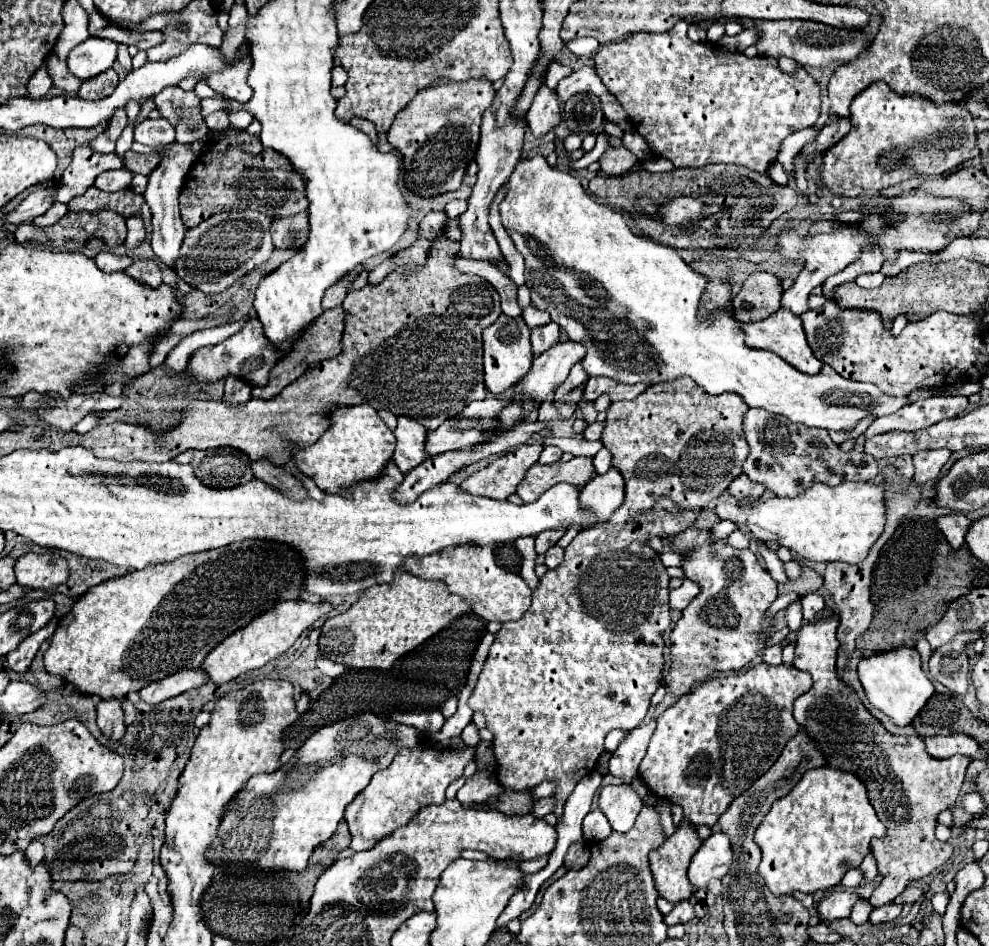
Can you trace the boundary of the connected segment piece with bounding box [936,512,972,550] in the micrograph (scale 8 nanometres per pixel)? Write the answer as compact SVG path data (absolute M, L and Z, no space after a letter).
M956 512L956 514L950 514L950 516L938 518L936 524L942 530L942 534L946 536L948 544L958 550L958 548L964 546L964 536L966 536L966 532L968 532L968 528L970 528L972 522L964 514Z

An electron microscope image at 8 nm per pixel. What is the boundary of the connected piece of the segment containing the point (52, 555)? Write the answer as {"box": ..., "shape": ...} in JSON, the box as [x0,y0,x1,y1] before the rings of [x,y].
{"box":[14,552,68,590],"shape":[[[58,552],[24,554],[14,564],[16,582],[34,590],[50,590],[68,582],[68,562]]]}

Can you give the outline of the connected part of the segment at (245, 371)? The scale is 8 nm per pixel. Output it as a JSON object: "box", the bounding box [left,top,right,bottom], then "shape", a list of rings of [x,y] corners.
{"box":[186,318,278,388],"shape":[[[254,318],[254,320],[248,320],[240,332],[226,338],[224,342],[196,350],[188,360],[186,374],[194,382],[210,382],[210,384],[226,378],[226,376],[236,376],[236,378],[242,378],[244,382],[248,382],[250,386],[262,388],[262,386],[266,386],[268,374],[276,362],[278,362],[276,354],[272,354],[270,342],[266,340],[266,336],[262,332],[262,324],[258,318]]]}

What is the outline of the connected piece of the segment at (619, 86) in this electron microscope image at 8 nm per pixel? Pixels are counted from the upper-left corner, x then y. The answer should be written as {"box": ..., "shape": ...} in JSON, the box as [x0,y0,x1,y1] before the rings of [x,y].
{"box":[592,20,820,174],"shape":[[[680,20],[674,24],[672,30],[664,32],[664,34],[632,34],[632,38],[614,42],[614,44],[604,44],[598,48],[598,52],[592,56],[594,60],[594,68],[596,74],[600,76],[600,80],[608,86],[610,92],[614,92],[614,96],[618,98],[618,102],[626,108],[626,112],[630,114],[630,122],[636,128],[638,134],[644,136],[644,140],[648,142],[650,150],[662,158],[668,158],[674,166],[706,166],[706,164],[716,164],[716,162],[728,162],[728,164],[742,164],[758,174],[768,174],[768,168],[776,162],[778,158],[778,148],[782,144],[782,140],[802,128],[810,128],[816,124],[818,116],[820,116],[820,84],[818,80],[802,66],[796,64],[796,70],[792,74],[786,74],[778,68],[778,62],[770,56],[754,56],[748,58],[742,52],[730,52],[722,46],[712,46],[710,42],[692,42],[686,34],[688,30],[688,22]]]}

